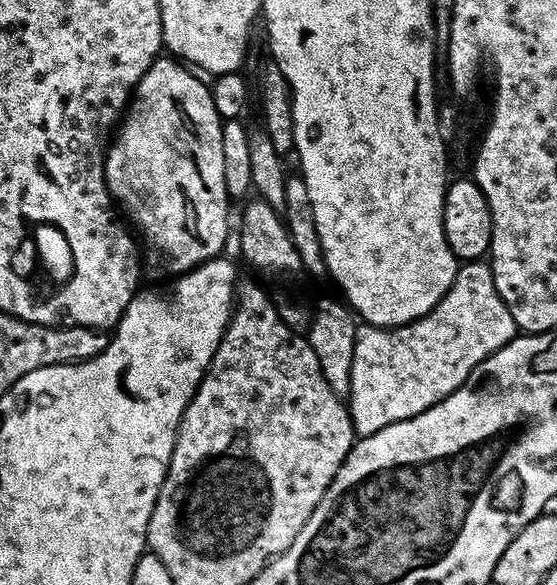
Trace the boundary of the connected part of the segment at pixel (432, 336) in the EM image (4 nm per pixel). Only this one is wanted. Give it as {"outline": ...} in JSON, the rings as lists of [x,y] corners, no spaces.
{"outline":[[[471,260],[458,267],[451,286],[445,296],[433,309],[409,324],[399,324],[396,328],[378,328],[376,324],[362,323],[355,334],[355,354],[351,358],[351,378],[347,407],[358,437],[370,436],[383,426],[415,418],[443,398],[447,398],[465,381],[491,354],[495,354],[513,337],[518,335],[518,326],[511,311],[503,302],[495,286],[495,278],[488,263]]]}

